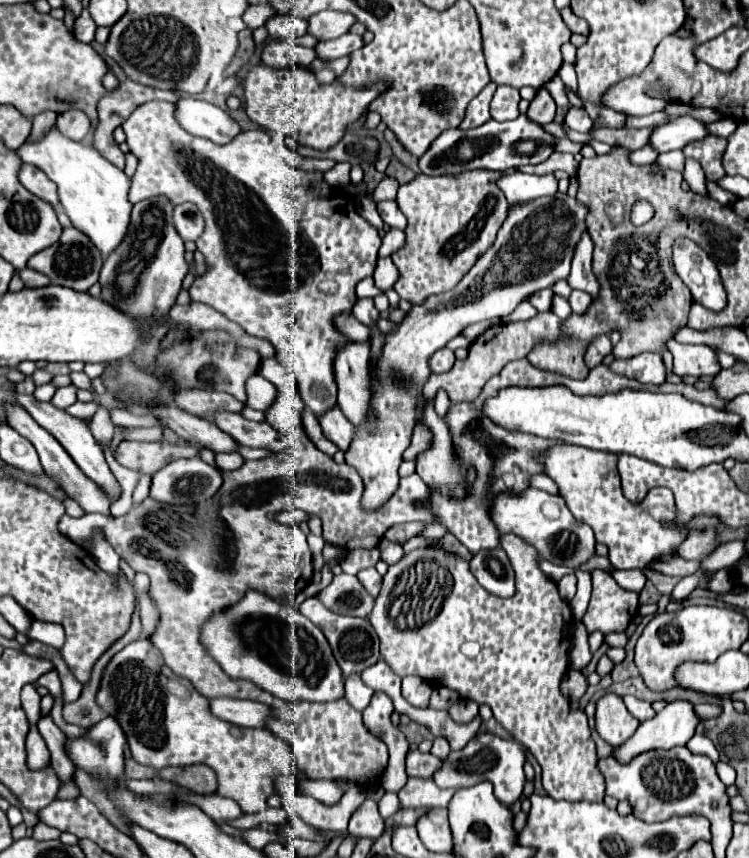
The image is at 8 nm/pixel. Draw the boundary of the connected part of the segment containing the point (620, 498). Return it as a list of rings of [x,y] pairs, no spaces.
[[[554,446],[550,450],[544,452],[542,462],[546,466],[546,474],[560,486],[560,494],[564,496],[570,512],[576,516],[576,520],[588,524],[594,534],[596,540],[606,544],[610,554],[610,562],[614,568],[618,570],[630,570],[630,568],[644,568],[648,562],[652,562],[654,558],[662,556],[662,554],[672,554],[674,548],[684,540],[684,532],[678,528],[666,528],[664,524],[672,522],[676,516],[676,506],[674,495],[668,488],[652,488],[646,496],[646,502],[642,504],[630,504],[620,488],[620,476],[616,470],[616,462],[618,456],[610,454],[610,452],[594,452],[590,448],[578,448],[578,446]]]

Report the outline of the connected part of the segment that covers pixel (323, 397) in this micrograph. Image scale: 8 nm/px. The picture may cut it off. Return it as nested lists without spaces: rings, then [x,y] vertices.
[[[154,100],[136,108],[122,124],[130,152],[138,158],[138,170],[128,200],[136,204],[152,196],[164,196],[172,204],[194,202],[198,206],[206,228],[196,240],[196,246],[208,262],[208,274],[194,280],[190,298],[212,306],[228,320],[240,324],[250,336],[268,340],[276,348],[276,360],[294,372],[306,408],[320,416],[326,408],[336,404],[332,362],[336,348],[348,342],[334,328],[332,318],[352,310],[356,300],[354,286],[362,278],[372,276],[382,244],[380,234],[356,212],[356,198],[350,194],[342,190],[334,192],[330,198],[310,194],[310,184],[322,180],[320,172],[298,172],[286,162],[261,153],[259,141],[265,140],[259,139],[267,137],[265,130],[242,132],[230,144],[218,146],[206,138],[188,134],[178,124],[174,112],[174,104]]]

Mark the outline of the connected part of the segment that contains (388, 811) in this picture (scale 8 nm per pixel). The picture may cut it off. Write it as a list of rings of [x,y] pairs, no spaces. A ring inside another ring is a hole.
[[[386,792],[386,794],[380,798],[378,806],[380,806],[380,814],[382,814],[384,818],[390,818],[390,816],[394,816],[394,814],[400,810],[400,800],[398,800],[398,796],[396,796],[394,792]]]

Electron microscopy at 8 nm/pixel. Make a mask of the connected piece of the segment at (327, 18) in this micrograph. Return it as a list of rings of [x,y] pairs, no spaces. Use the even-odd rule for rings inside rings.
[[[324,10],[308,18],[308,34],[320,38],[320,40],[332,40],[350,30],[350,26],[356,22],[356,18],[348,12],[334,12]]]

